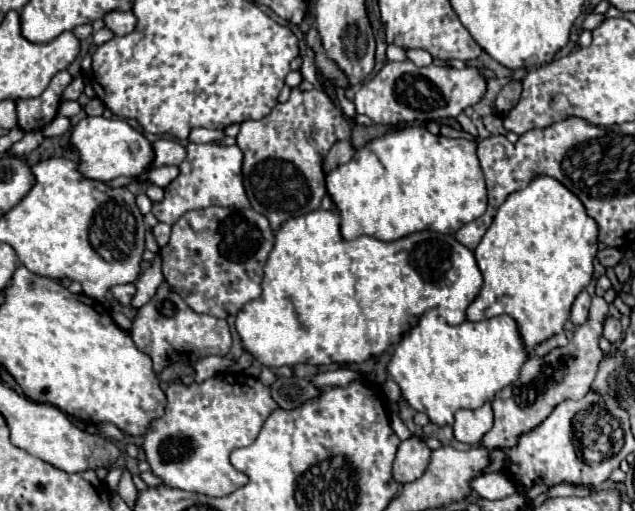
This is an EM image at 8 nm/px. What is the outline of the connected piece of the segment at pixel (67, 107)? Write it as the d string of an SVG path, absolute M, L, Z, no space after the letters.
M62 101L58 113L68 118L77 115L81 109L78 101Z

